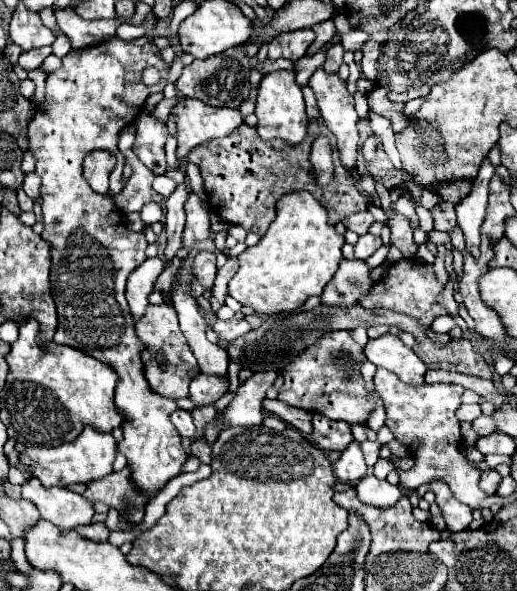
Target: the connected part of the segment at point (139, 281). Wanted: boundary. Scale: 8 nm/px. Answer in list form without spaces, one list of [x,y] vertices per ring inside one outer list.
[[[154,256],[146,258],[130,276],[128,276],[128,286],[126,286],[126,300],[130,304],[132,318],[138,320],[148,306],[148,296],[154,290],[154,282],[164,270],[164,262]]]

